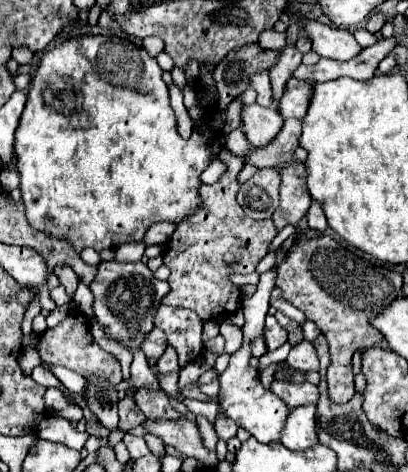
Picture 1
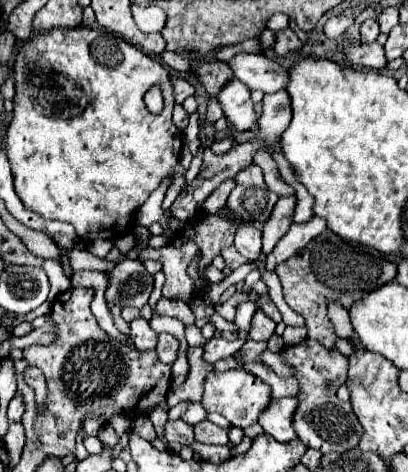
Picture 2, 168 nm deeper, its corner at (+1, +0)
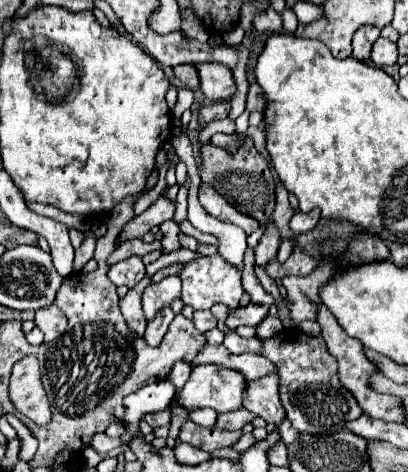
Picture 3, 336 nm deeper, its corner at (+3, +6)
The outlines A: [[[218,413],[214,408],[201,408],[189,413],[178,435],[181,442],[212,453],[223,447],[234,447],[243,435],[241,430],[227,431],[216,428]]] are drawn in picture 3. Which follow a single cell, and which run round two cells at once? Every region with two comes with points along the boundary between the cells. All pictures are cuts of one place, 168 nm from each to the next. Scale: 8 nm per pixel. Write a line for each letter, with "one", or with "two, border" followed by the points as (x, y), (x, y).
A: two, border (189, 419), (200, 426), (215, 427)

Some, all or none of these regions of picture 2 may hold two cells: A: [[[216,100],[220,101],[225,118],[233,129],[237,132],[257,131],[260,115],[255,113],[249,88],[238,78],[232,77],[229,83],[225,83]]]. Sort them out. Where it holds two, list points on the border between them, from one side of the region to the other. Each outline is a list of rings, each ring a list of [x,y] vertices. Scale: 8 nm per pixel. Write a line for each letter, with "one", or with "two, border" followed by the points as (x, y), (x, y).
A: one

